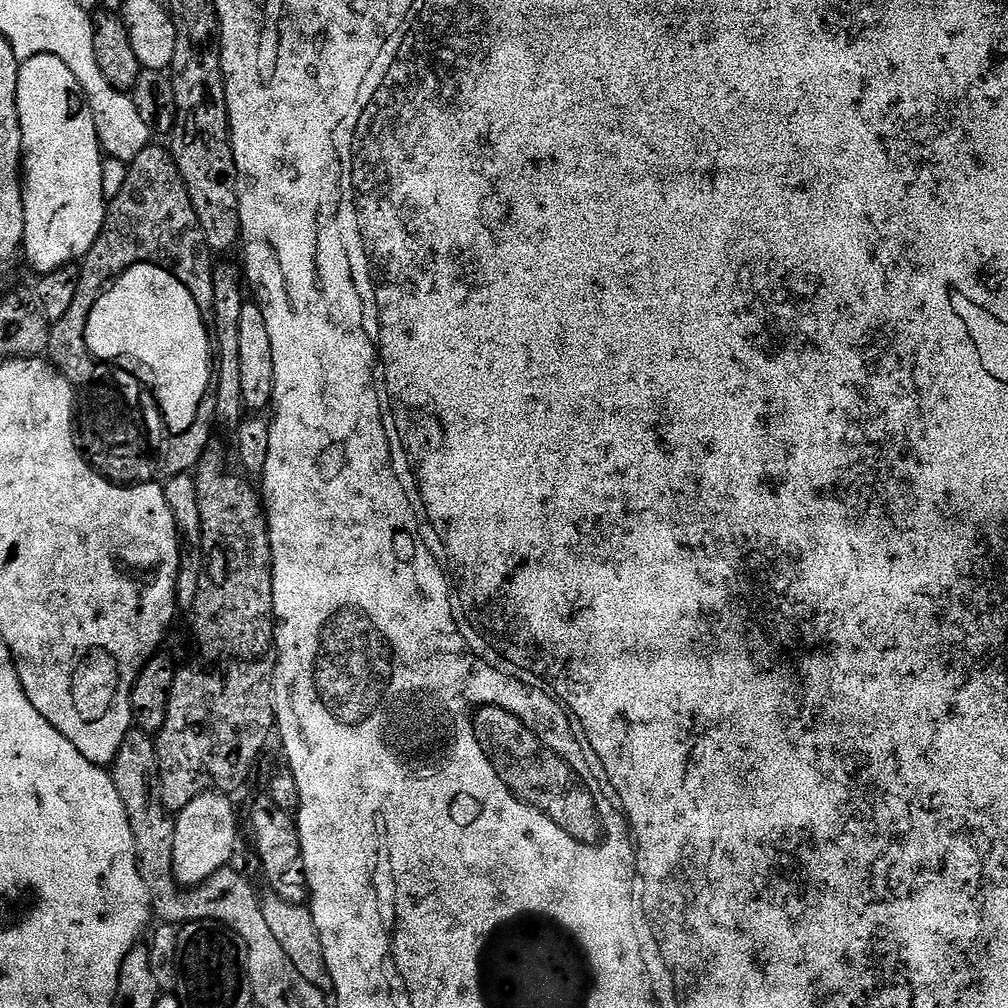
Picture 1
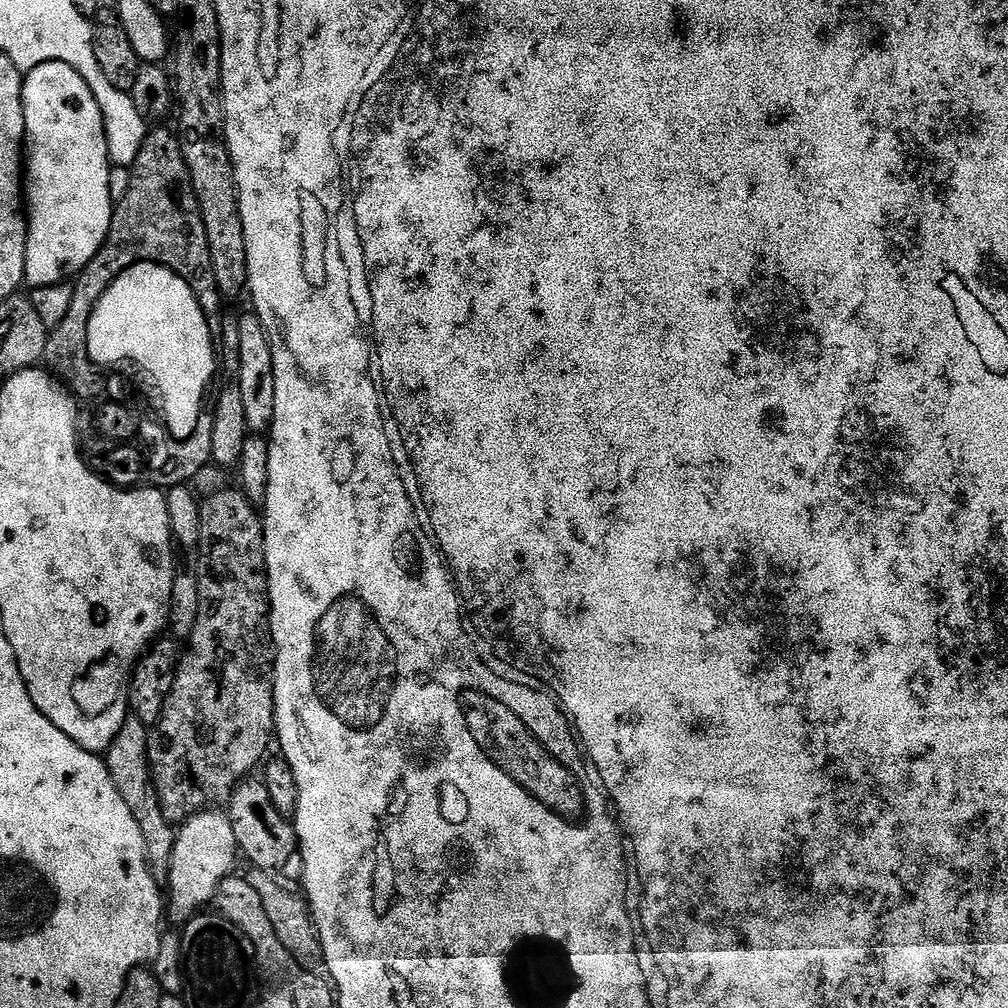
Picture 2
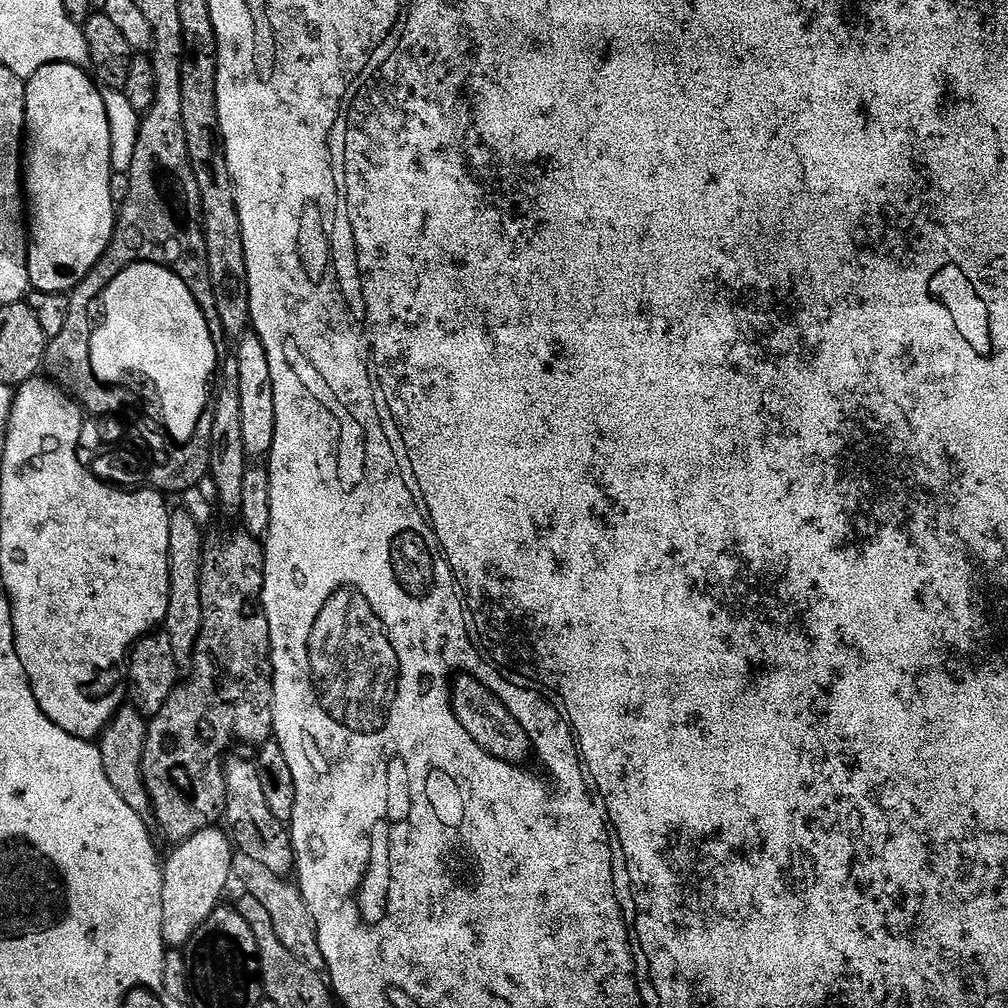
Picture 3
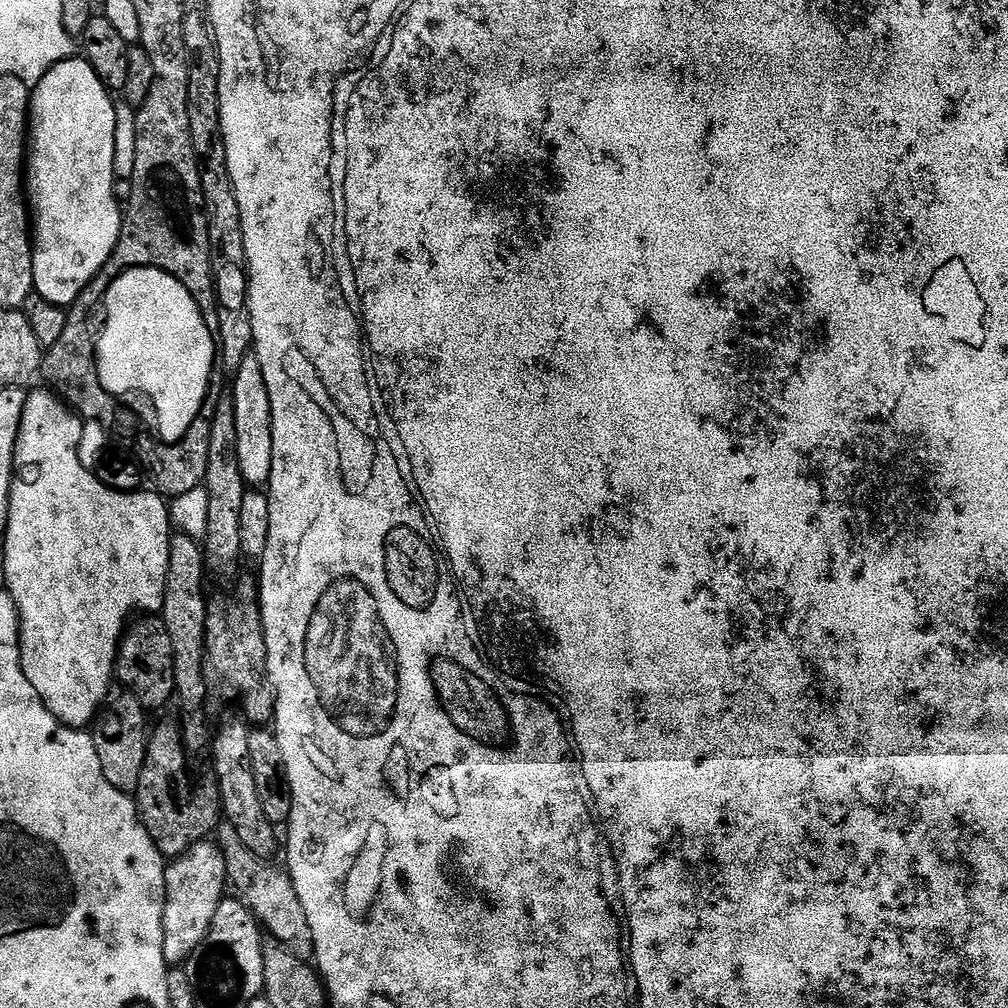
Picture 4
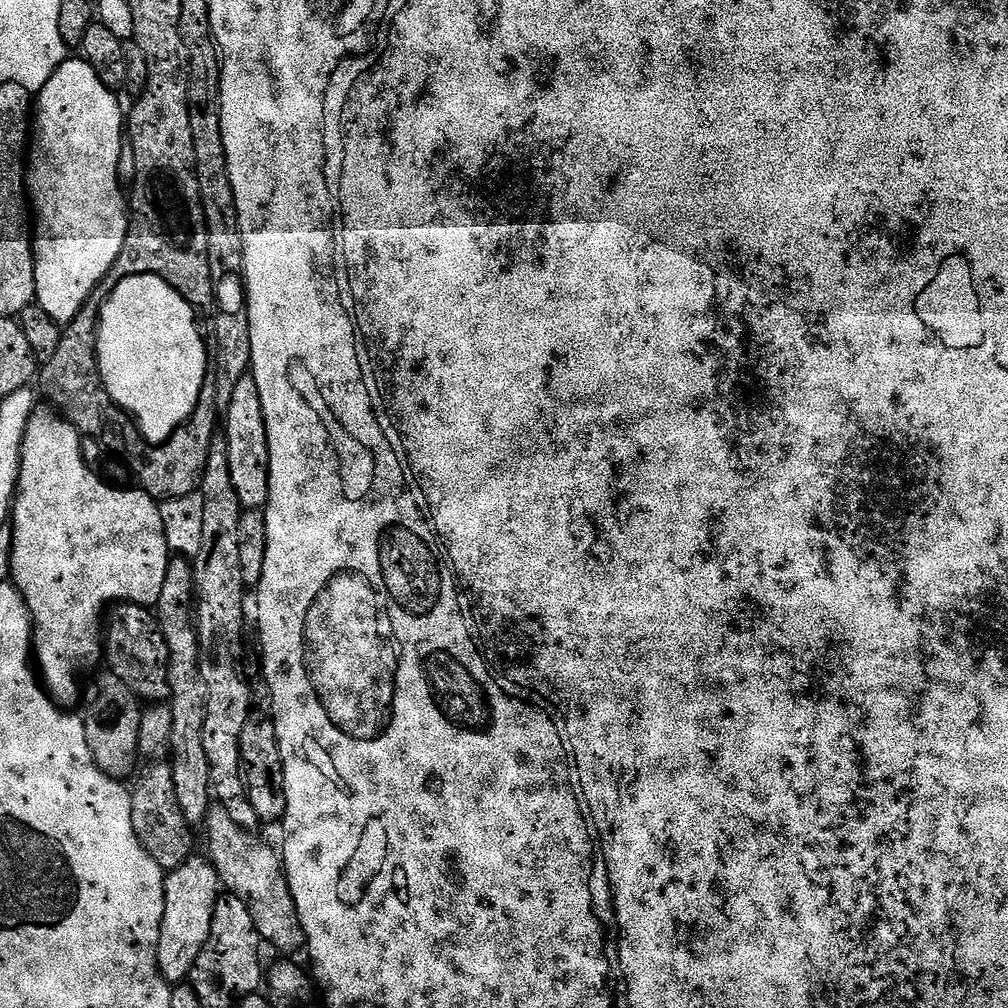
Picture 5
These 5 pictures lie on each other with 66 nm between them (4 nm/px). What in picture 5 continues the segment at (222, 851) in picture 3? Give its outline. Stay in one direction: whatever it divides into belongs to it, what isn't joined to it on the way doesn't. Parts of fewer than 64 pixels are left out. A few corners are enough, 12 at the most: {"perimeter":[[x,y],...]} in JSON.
{"perimeter":[[211,859],[164,877],[156,961],[172,986],[191,977],[222,895]]}

